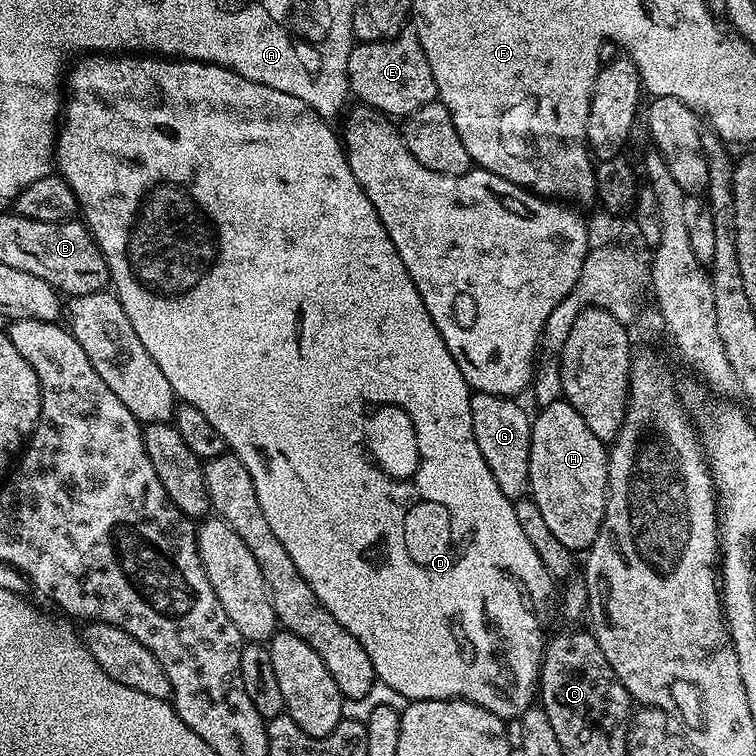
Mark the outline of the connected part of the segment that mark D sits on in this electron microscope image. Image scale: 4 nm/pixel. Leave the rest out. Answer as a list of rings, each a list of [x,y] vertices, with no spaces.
[[[88,54],[76,65],[71,65],[66,76],[66,103],[62,108],[62,123],[58,128],[54,149],[54,164],[59,175],[63,176],[74,190],[76,203],[82,213],[83,223],[92,231],[92,237],[102,250],[108,267],[108,278],[111,291],[116,293],[122,302],[122,310],[126,310],[126,318],[130,318],[130,326],[134,326],[134,334],[138,334],[142,346],[150,353],[150,358],[158,362],[162,374],[166,374],[166,382],[176,391],[177,397],[190,406],[198,406],[206,419],[222,434],[227,451],[233,452],[250,470],[250,478],[254,482],[254,494],[258,494],[258,506],[262,506],[262,514],[266,514],[266,522],[270,522],[270,530],[282,542],[286,554],[290,554],[294,566],[298,566],[298,574],[314,590],[318,602],[358,638],[362,650],[370,654],[370,662],[376,671],[376,679],[393,687],[407,698],[413,700],[469,700],[471,704],[490,710],[490,714],[500,717],[505,722],[515,721],[526,709],[533,707],[538,696],[540,683],[540,664],[544,661],[546,635],[544,623],[548,620],[548,607],[552,604],[552,575],[542,566],[542,558],[530,546],[526,534],[518,522],[516,505],[498,490],[498,482],[494,482],[494,474],[490,474],[490,466],[486,466],[486,458],[482,458],[482,450],[478,450],[478,442],[474,438],[474,426],[470,422],[470,398],[472,392],[462,378],[462,370],[458,370],[458,362],[446,350],[446,342],[442,342],[442,334],[438,334],[438,326],[430,318],[430,310],[426,310],[426,302],[422,302],[422,294],[414,286],[394,242],[390,242],[390,234],[386,234],[386,226],[378,218],[378,210],[366,198],[362,186],[354,178],[348,160],[344,156],[344,146],[339,135],[332,133],[333,125],[322,119],[314,111],[311,104],[302,98],[294,98],[294,94],[282,94],[282,90],[270,90],[270,86],[262,86],[258,82],[250,82],[250,78],[242,78],[229,68],[217,64],[203,64],[201,60],[183,58],[165,58],[159,54]]]

